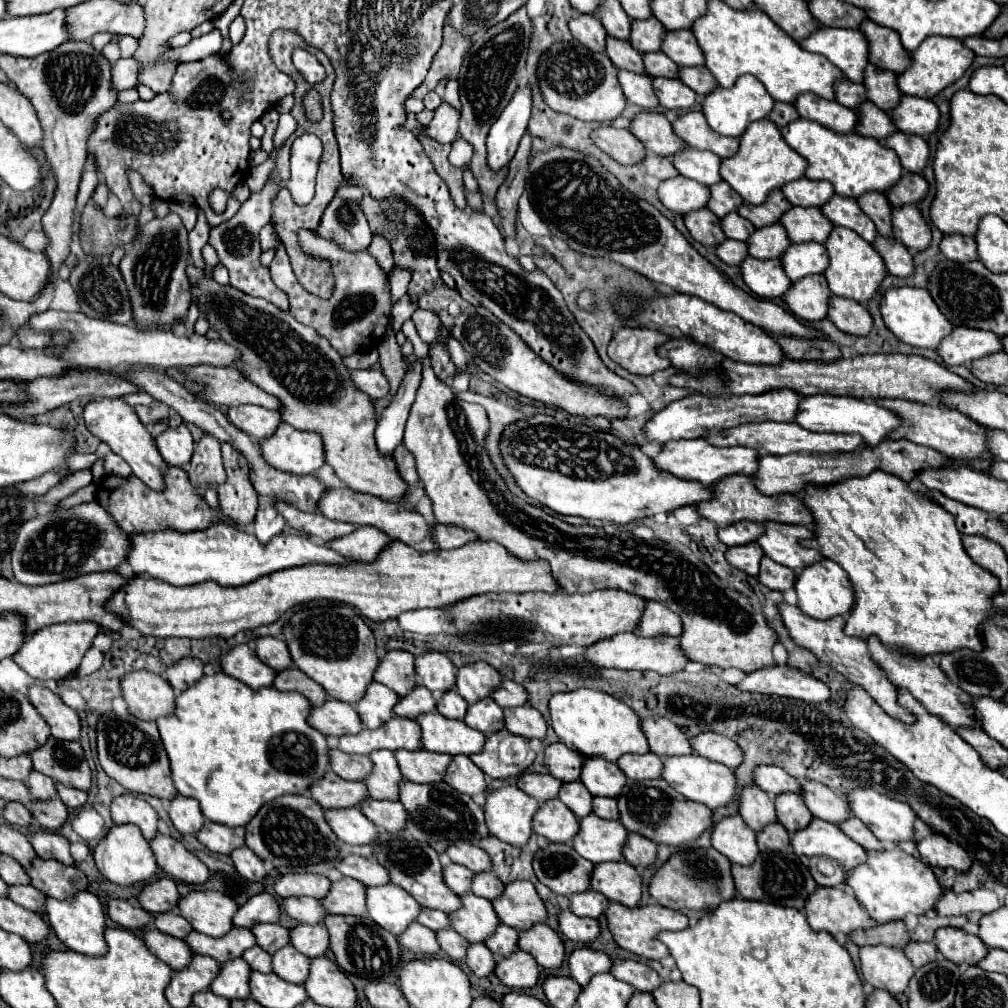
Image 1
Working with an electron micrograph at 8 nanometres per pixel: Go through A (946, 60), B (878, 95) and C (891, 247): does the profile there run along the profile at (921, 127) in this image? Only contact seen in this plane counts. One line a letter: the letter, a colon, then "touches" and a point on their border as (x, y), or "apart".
A: touches (917, 96)
B: touches (896, 105)
C: apart

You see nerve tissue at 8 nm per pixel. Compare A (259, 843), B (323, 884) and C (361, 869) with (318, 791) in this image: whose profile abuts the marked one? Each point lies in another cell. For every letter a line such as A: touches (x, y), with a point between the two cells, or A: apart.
A: touches (316, 801)
B: apart
C: apart

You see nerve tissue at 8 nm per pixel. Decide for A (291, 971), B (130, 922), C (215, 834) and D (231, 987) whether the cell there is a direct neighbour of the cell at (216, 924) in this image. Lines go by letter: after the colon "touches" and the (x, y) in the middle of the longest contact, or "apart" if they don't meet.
A: apart
B: apart
C: apart
D: apart

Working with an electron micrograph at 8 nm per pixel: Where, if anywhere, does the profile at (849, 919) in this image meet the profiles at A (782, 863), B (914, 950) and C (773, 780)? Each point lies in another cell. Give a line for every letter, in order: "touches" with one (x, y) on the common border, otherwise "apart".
A: touches (810, 896)
B: apart
C: apart

